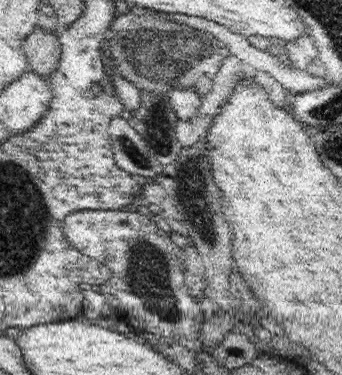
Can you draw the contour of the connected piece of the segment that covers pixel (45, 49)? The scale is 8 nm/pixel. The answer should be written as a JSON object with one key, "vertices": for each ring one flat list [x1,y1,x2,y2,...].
{"vertices":[[36,25,23,40,24,52,32,69,48,76,58,64,61,57,60,34,56,30]]}

